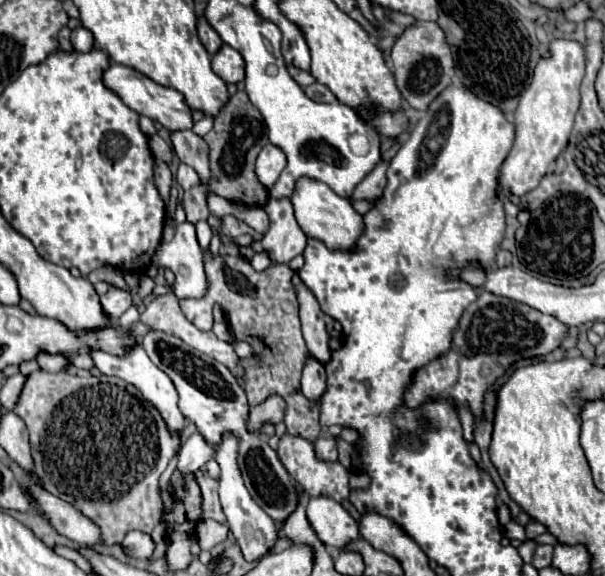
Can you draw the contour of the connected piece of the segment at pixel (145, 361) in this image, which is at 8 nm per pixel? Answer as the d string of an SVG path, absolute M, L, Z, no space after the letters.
M135 347L129 355L125 355L125 359L115 357L115 355L109 355L109 353L103 353L103 351L93 351L91 357L93 357L93 361L95 361L95 367L97 367L101 373L121 377L121 379L125 379L127 383L135 385L135 387L145 395L145 399L149 399L149 401L157 407L157 411L161 411L161 415L163 415L165 423L169 423L169 429L171 429L171 431L183 431L183 429L185 429L185 417L181 415L181 411L179 411L179 407L177 407L179 395L177 395L177 389L175 389L173 381L169 379L167 373L163 373L159 367L153 365L153 361L145 355L143 347Z

